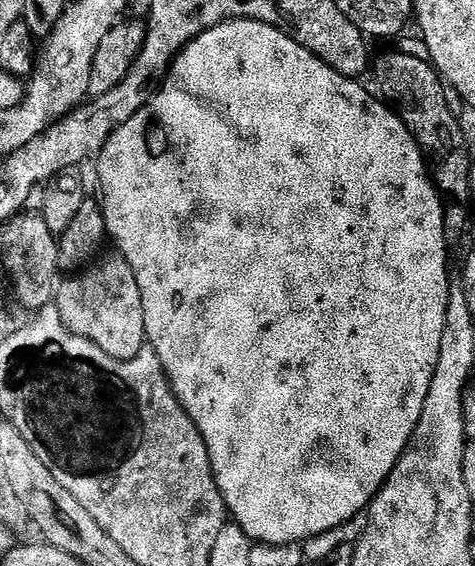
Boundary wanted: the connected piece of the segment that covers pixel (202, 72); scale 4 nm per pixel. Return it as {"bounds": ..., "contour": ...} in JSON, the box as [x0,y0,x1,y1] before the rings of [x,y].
{"bounds":[97,19,451,547],"contour":[[[230,19],[221,25],[202,31],[176,55],[162,76],[162,83],[163,88],[159,92],[156,90],[144,103],[143,108],[133,113],[129,121],[125,121],[125,125],[112,132],[97,152],[100,195],[98,198],[101,200],[103,216],[107,222],[107,233],[110,242],[113,241],[119,246],[116,247],[118,254],[122,255],[125,261],[129,261],[133,277],[137,277],[137,289],[141,289],[141,305],[145,308],[147,343],[157,353],[177,401],[183,406],[185,413],[189,413],[209,449],[209,461],[213,465],[217,489],[221,489],[221,497],[227,502],[230,518],[256,544],[268,543],[274,547],[290,543],[302,545],[326,531],[338,532],[342,523],[349,522],[354,515],[362,516],[366,512],[371,506],[371,500],[383,488],[389,473],[393,473],[401,453],[405,453],[417,429],[417,421],[421,421],[421,409],[425,409],[425,397],[429,397],[429,385],[433,385],[433,373],[437,369],[437,353],[441,353],[441,333],[445,333],[445,309],[447,298],[451,295],[451,279],[449,274],[447,275],[449,240],[443,227],[445,203],[429,174],[424,152],[409,133],[409,129],[400,121],[399,116],[386,103],[376,98],[368,88],[367,92],[359,81],[337,73],[329,65],[325,65],[325,61],[309,53],[309,49],[305,49],[297,40],[290,39],[273,25],[265,25],[252,19]]]}

